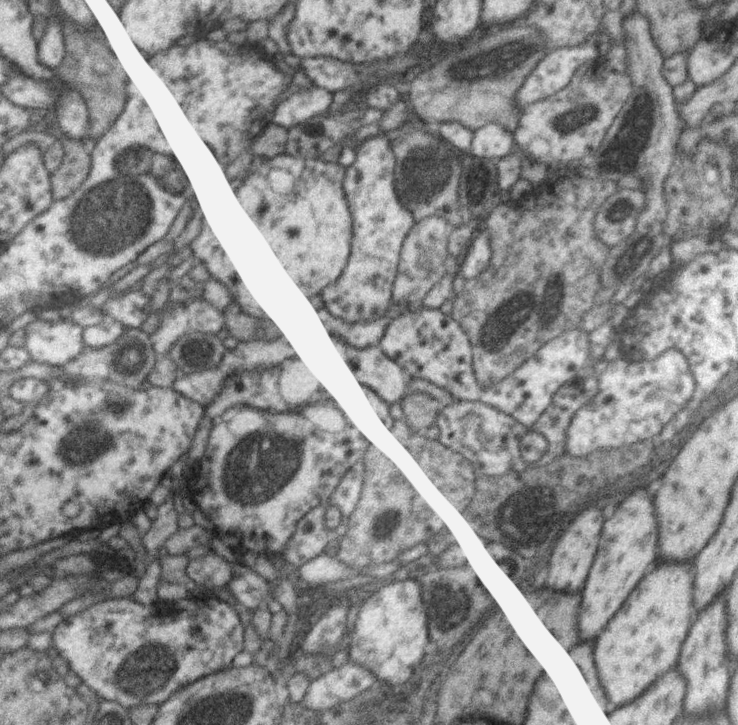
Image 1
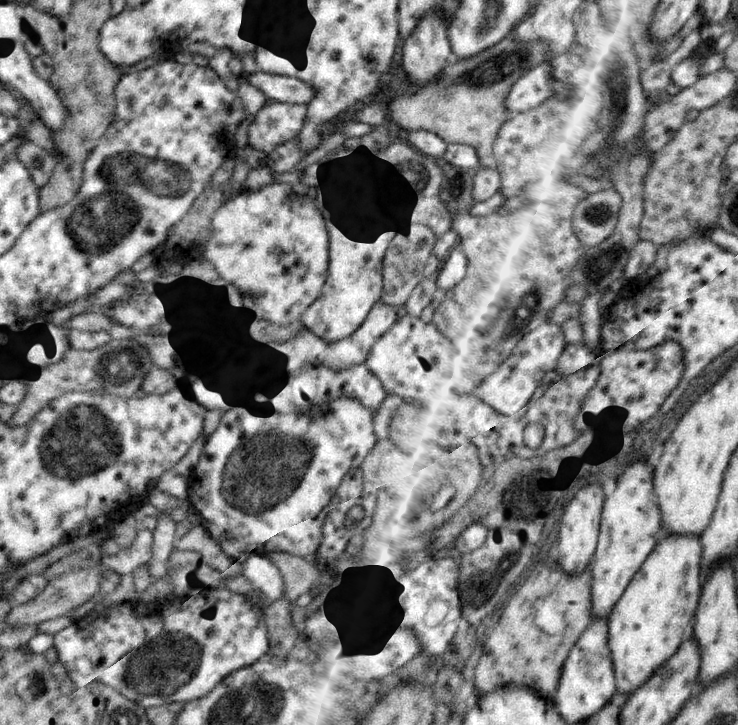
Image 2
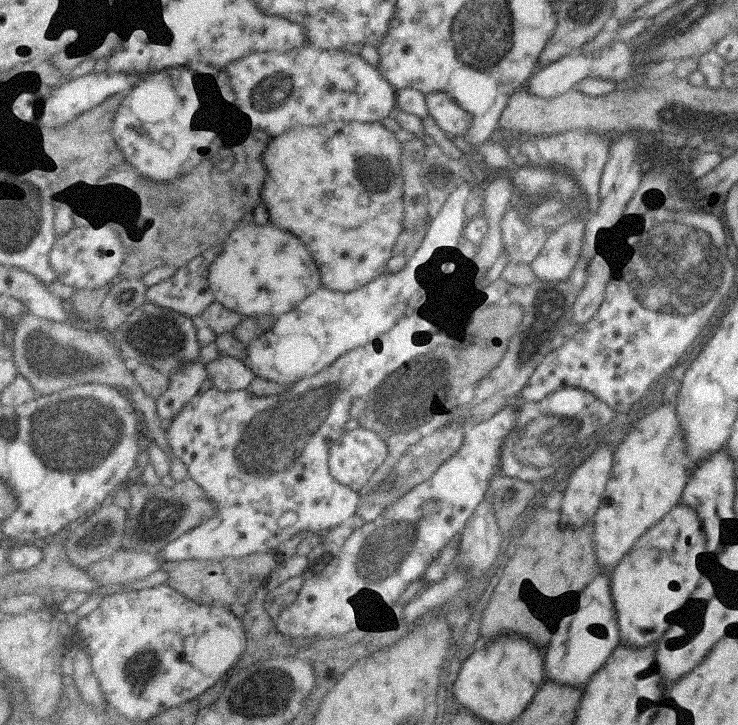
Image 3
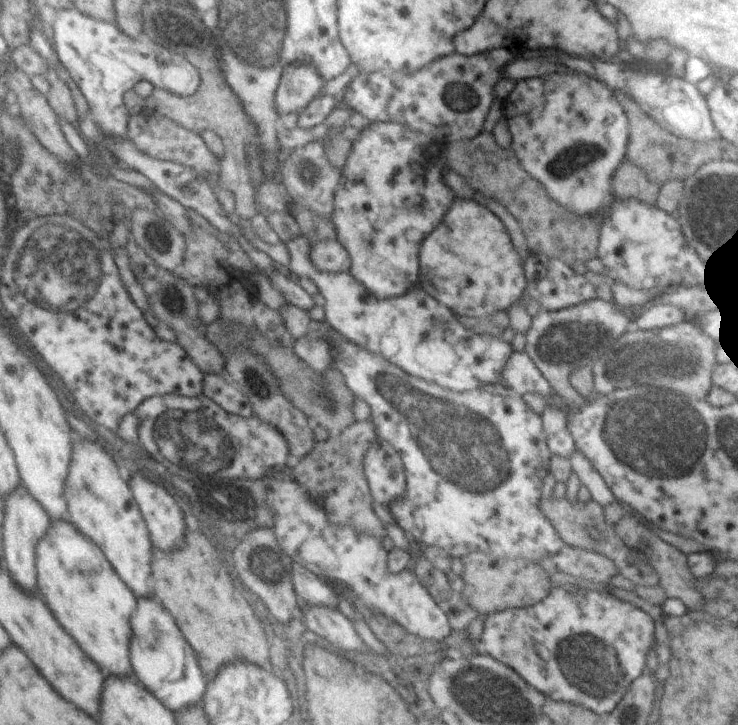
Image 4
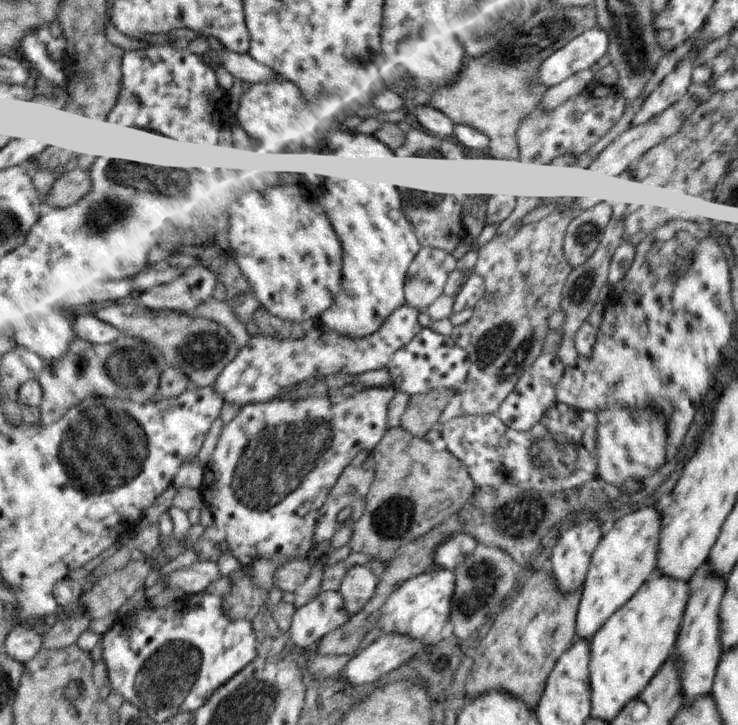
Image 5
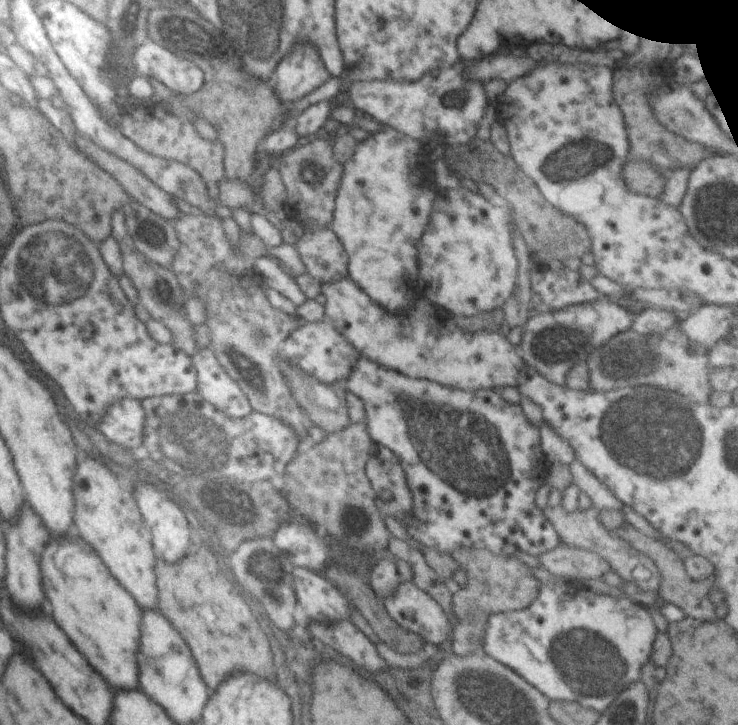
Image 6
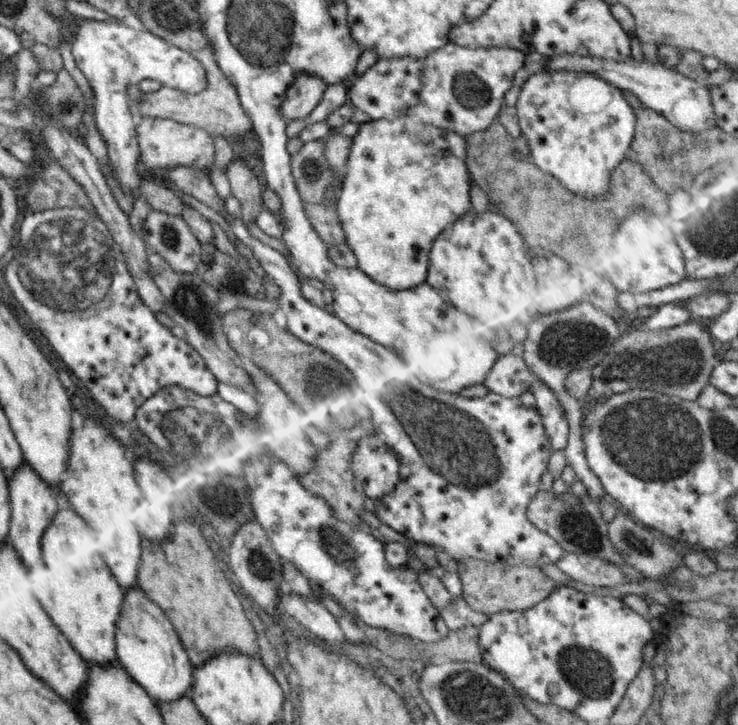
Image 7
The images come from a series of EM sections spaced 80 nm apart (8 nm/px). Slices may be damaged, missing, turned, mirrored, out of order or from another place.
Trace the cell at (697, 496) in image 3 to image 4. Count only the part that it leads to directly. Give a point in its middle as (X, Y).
(25, 521)

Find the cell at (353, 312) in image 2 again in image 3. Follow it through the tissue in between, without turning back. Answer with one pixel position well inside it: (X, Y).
(338, 186)

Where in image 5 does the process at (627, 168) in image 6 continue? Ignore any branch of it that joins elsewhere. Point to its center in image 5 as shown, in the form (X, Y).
(72, 187)

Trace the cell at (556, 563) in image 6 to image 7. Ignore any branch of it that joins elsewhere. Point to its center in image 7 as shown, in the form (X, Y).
(598, 573)

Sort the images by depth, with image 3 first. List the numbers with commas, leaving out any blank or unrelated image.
3, 7, 4, 6, 5, 2, 1

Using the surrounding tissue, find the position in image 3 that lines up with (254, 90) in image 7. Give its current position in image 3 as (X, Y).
(490, 94)

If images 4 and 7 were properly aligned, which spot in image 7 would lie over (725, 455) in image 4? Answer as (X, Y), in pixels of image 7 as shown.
(718, 459)

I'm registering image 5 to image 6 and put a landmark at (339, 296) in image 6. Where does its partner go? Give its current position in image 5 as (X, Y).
(412, 312)

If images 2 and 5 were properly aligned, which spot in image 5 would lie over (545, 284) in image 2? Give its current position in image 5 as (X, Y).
(548, 309)

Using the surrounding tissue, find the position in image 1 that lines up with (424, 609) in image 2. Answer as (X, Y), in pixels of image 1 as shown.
(388, 630)

